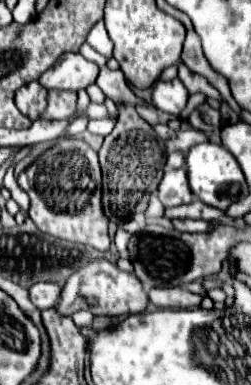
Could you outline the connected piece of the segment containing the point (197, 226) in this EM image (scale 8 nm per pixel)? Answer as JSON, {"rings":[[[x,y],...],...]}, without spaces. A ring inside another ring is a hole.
{"rings":[[[173,219],[173,227],[177,231],[187,231],[187,233],[201,233],[201,231],[209,231],[209,223],[207,221],[195,221],[195,219]]]}

